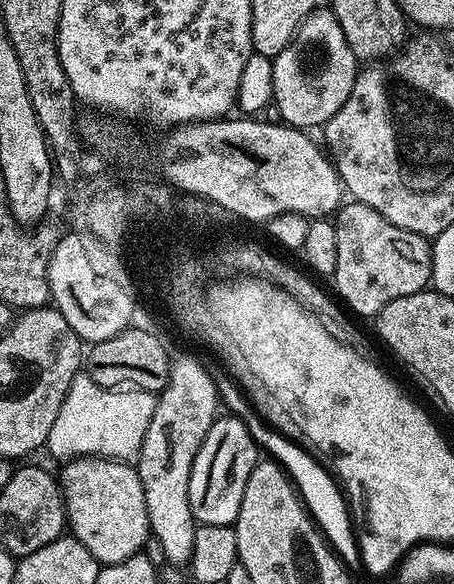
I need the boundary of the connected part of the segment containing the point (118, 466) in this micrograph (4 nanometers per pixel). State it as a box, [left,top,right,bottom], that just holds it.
[60,457,152,565]

